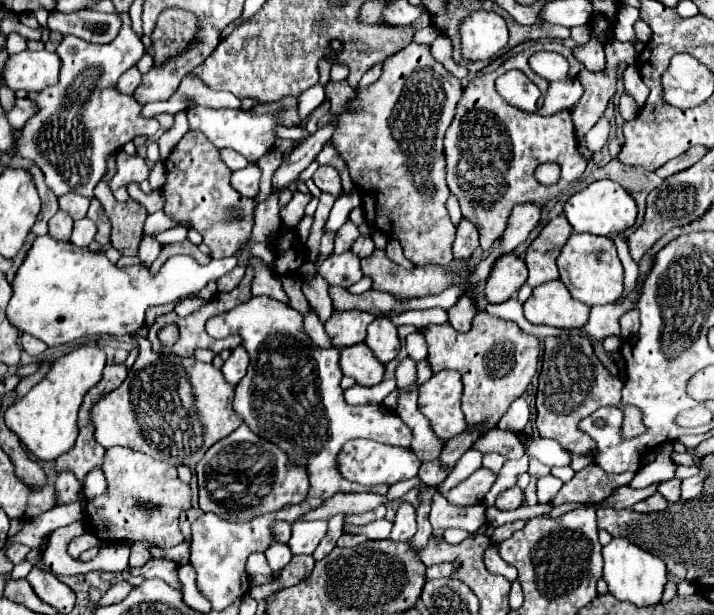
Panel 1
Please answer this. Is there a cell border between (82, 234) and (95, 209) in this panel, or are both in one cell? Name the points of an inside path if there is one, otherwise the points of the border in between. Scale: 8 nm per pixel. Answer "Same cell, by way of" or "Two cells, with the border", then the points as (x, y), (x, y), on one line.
Two cells, with the border (86, 218), (91, 219), (91, 221), (93, 221), (93, 223), (95, 223), (95, 225), (97, 226), (98, 231), (95, 235), (94, 240)

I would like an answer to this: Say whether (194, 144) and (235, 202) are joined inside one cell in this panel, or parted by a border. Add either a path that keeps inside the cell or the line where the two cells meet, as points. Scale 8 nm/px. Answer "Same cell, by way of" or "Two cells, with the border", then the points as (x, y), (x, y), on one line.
Same cell, by way of (211, 175)

